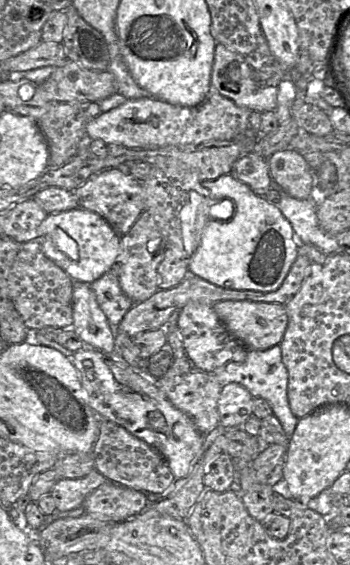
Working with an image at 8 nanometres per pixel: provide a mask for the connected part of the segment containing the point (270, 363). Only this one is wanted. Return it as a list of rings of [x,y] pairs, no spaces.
[[[280,345],[265,350],[248,350],[244,361],[228,363],[208,374],[212,374],[221,387],[228,383],[238,383],[245,387],[254,398],[265,399],[285,433],[289,437],[293,435],[299,419],[292,413],[289,406],[287,397],[288,371],[282,361]]]

